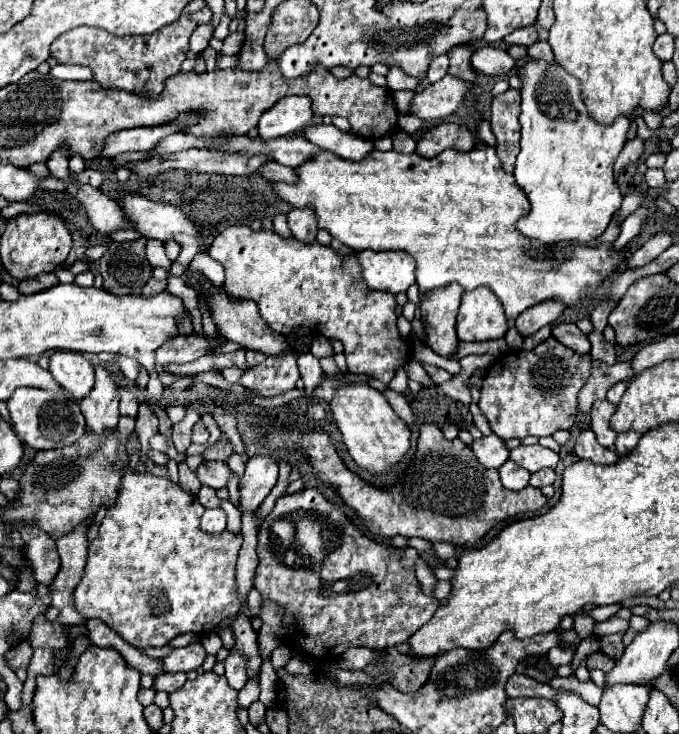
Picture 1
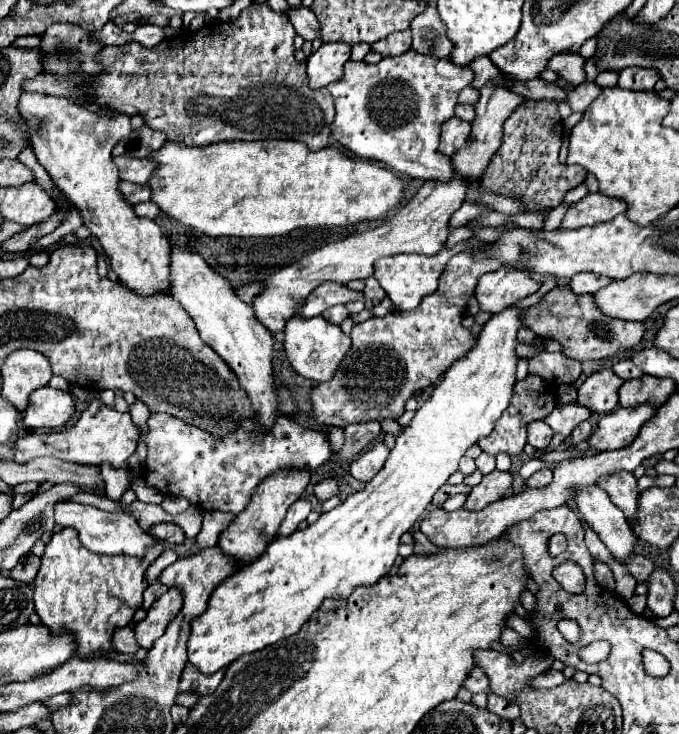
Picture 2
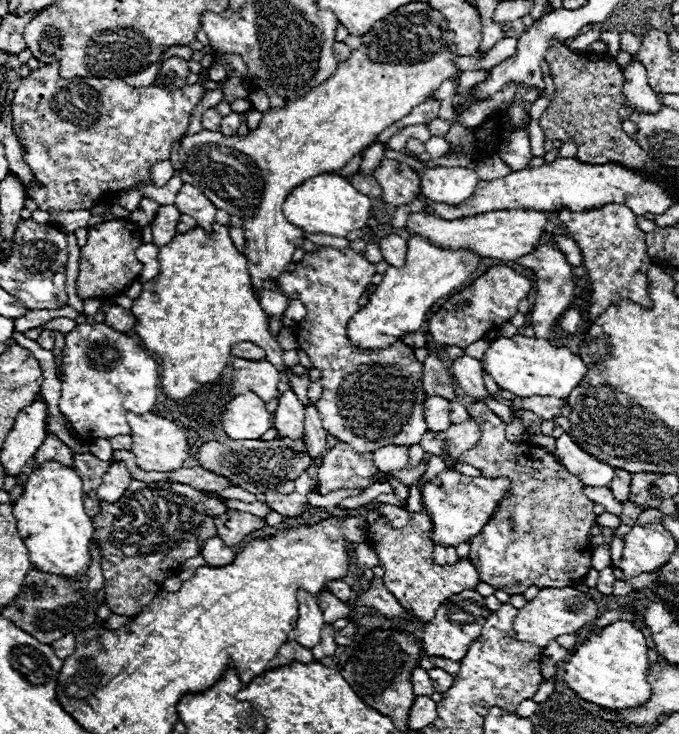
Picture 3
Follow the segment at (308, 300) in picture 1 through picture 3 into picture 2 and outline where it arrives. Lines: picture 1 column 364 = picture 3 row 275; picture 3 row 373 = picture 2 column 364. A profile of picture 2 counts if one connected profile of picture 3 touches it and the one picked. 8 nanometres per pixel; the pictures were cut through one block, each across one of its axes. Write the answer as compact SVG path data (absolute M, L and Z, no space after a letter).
M460 252L446 264L438 290L424 296L414 310L394 310L384 318L370 318L356 324L350 334L354 344L348 358L344 358L344 366L340 366L340 374L336 374L332 382L318 384L312 390L316 420L326 426L348 426L382 418L398 420L404 414L404 404L410 396L436 384L440 374L474 346L470 330L460 322L478 278L500 266L500 258L490 256L488 252L484 256L478 252Z

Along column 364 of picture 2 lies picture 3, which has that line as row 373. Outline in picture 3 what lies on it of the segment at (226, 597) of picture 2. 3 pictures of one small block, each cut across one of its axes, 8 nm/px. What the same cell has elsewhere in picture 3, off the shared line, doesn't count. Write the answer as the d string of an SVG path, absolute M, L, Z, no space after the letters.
M496 338L490 342L482 358L482 370L494 378L494 382L520 398L530 396L554 396L568 398L568 394L580 384L586 376L586 364L580 356L572 354L568 348L556 348L548 340L540 338Z

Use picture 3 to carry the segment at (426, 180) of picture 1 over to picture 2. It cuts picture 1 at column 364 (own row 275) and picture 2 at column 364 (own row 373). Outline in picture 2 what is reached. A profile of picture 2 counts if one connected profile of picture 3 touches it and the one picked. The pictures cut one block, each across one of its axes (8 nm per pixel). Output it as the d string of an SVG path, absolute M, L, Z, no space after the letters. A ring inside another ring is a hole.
M258 140L258 142L216 142L216 144L208 144L208 146L188 146L184 142L166 142L156 154L152 154L152 158L156 158L156 162L160 162L160 170L156 170L156 174L152 174L152 178L148 180L148 184L152 186L152 202L158 204L166 214L170 214L172 218L180 220L186 226L198 228L208 236L240 236L240 238L248 238L248 236L284 236L290 234L296 228L348 228L360 222L372 222L372 220L380 220L386 216L388 210L396 208L402 198L404 198L404 190L406 190L406 182L402 178L398 178L392 170L378 166L374 162L366 162L366 160L354 160L350 156L346 156L342 150L326 146L318 152L312 152L308 146L304 146L304 142L300 140ZM374 276L366 278L366 288L364 288L364 294L370 298L370 300L384 300L386 298L386 290L382 290L376 282Z

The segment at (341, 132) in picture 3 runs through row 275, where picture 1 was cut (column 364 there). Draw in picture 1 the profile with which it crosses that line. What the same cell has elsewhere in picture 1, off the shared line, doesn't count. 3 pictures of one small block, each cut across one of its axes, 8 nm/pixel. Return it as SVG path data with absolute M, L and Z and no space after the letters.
M358 252L362 278L372 290L406 292L416 282L416 260L408 252Z

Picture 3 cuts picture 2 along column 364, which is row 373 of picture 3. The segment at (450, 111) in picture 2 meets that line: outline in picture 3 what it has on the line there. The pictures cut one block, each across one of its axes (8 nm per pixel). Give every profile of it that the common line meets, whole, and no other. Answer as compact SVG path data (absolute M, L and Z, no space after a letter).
M104 322L78 324L66 334L62 368L60 412L84 438L114 438L130 434L126 414L146 414L156 406L160 386L158 362L134 338Z

